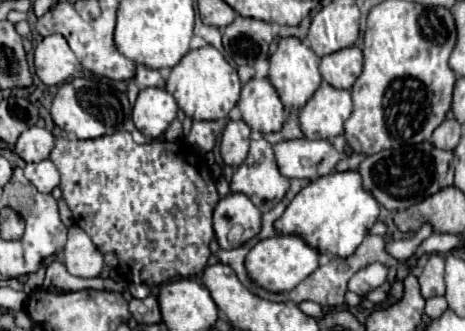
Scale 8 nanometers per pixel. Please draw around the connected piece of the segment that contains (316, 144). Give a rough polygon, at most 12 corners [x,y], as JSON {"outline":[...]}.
{"outline":[[328,140],[272,144],[286,178],[316,180],[344,158]]}

